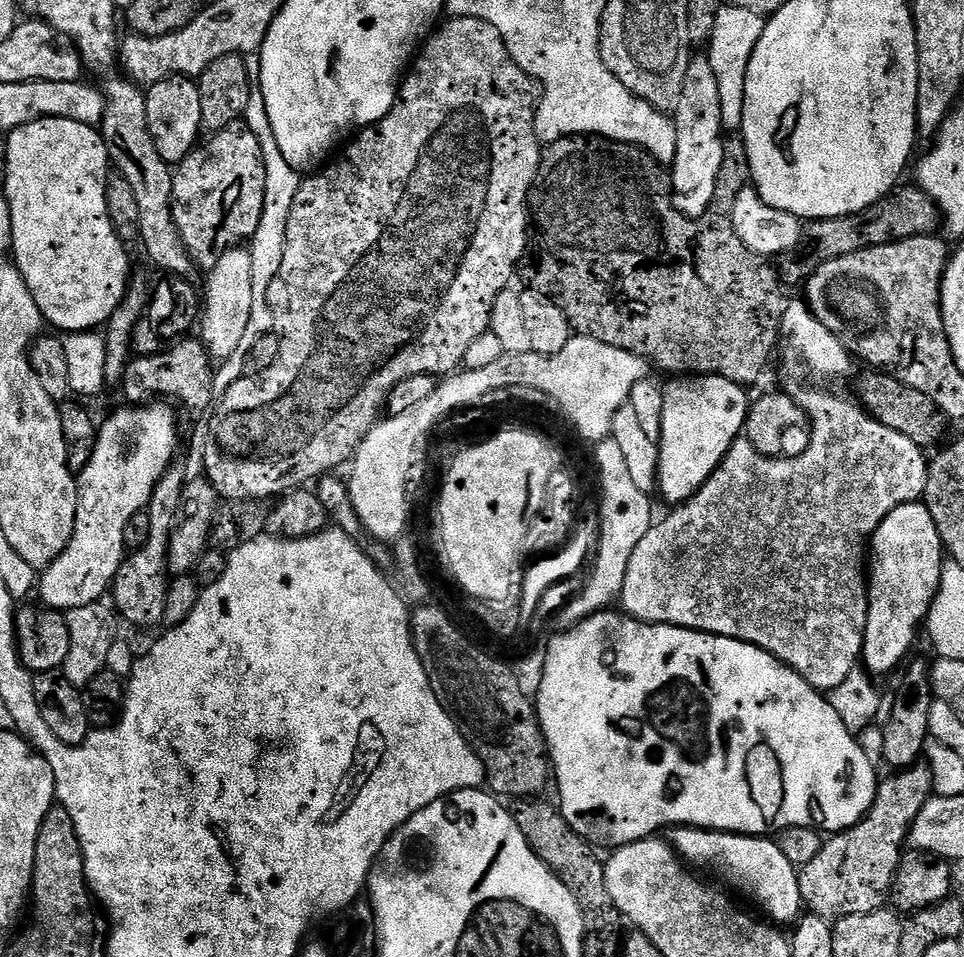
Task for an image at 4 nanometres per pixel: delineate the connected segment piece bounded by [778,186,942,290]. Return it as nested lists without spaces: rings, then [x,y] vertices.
[[[901,187],[899,190],[889,192],[887,196],[883,196],[881,200],[854,216],[807,221],[806,239],[797,244],[791,252],[784,252],[778,258],[781,285],[788,290],[798,287],[799,284],[801,287],[812,277],[812,272],[818,270],[818,266],[834,258],[854,254],[858,250],[886,246],[915,236],[937,235],[942,228],[940,207],[920,187],[911,187]]]

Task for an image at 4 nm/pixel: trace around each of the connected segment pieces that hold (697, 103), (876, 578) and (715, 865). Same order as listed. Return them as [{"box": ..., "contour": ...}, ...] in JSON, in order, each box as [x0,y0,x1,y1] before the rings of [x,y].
[{"box":[670,55,725,198],"contour":[[[693,55],[692,61],[686,66],[686,79],[682,82],[682,98],[678,101],[678,106],[674,113],[674,119],[676,121],[676,133],[678,134],[678,150],[676,151],[674,162],[670,166],[670,183],[672,185],[673,193],[675,193],[677,197],[704,196],[704,198],[710,198],[716,192],[716,183],[718,182],[720,171],[722,170],[722,162],[724,161],[725,131],[724,123],[722,122],[722,102],[718,99],[718,78],[714,78],[714,66],[710,66],[707,55]]]},{"box":[862,502,946,678],"contour":[[[922,502],[899,504],[881,524],[876,525],[876,533],[870,541],[870,571],[868,582],[868,617],[866,618],[866,634],[864,635],[864,651],[862,664],[873,677],[881,678],[892,672],[900,663],[909,659],[908,651],[916,640],[916,631],[921,631],[922,622],[927,621],[928,611],[940,591],[940,572],[946,563],[946,553],[940,545],[938,530],[934,526],[934,518],[930,518],[930,510]]]},{"box":[670,826,801,925],"contour":[[[676,826],[671,829],[670,843],[689,865],[705,864],[718,875],[725,876],[738,891],[753,896],[765,912],[763,915],[773,916],[768,918],[777,925],[791,925],[801,915],[800,874],[797,865],[786,858],[786,854],[782,854],[775,839],[746,836],[738,832],[717,832],[715,828]]]}]

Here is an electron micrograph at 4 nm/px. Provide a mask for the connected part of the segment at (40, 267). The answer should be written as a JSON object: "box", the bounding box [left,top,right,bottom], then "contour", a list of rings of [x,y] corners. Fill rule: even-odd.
{"box":[6,118,130,334],"contour":[[[46,118],[7,133],[6,143],[6,198],[12,223],[10,256],[34,302],[38,302],[38,310],[51,327],[53,324],[61,328],[64,334],[91,332],[107,325],[128,289],[130,267],[125,241],[110,222],[106,206],[110,161],[103,135],[91,124]]]}

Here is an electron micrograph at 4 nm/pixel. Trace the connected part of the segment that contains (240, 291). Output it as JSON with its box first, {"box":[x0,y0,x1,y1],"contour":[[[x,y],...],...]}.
{"box":[198,247,254,361],"contour":[[[247,247],[231,248],[207,273],[208,285],[202,288],[202,315],[198,321],[198,336],[213,361],[228,360],[240,344],[245,343],[246,326],[254,306],[254,266]]]}

